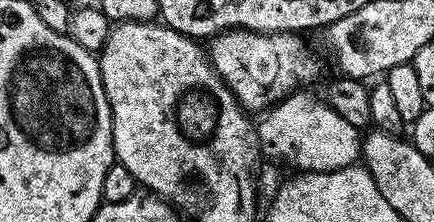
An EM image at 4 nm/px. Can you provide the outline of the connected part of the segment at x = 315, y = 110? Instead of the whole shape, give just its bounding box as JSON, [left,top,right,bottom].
[257,93,361,172]

